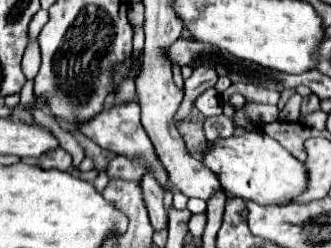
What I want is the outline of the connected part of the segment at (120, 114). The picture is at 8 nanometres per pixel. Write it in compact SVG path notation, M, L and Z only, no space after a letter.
M127 101L127 103L121 103L121 105L105 105L99 115L95 115L95 117L91 117L89 121L81 123L79 131L81 131L85 137L89 137L91 141L95 141L95 143L97 143L99 147L103 147L103 149L109 149L109 151L119 153L119 155L129 155L129 157L137 155L137 157L133 157L133 159L139 159L143 165L147 165L147 167L151 169L151 173L155 175L155 179L157 179L163 187L167 187L167 181L169 181L169 179L167 179L167 173L165 173L163 165L157 161L157 157L155 157L155 153L153 153L153 145L151 145L145 129L141 127L139 113L141 113L141 109L139 109L139 103L137 103L137 101Z

